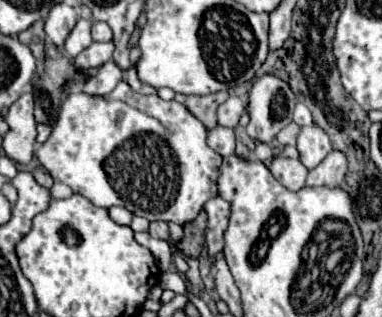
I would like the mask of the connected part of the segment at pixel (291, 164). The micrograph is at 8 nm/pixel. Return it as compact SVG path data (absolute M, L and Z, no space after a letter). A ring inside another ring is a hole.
M275 155L271 159L269 171L287 189L301 189L301 187L305 187L307 169L305 169L305 165L301 165L299 159L287 159L287 157L277 157Z

